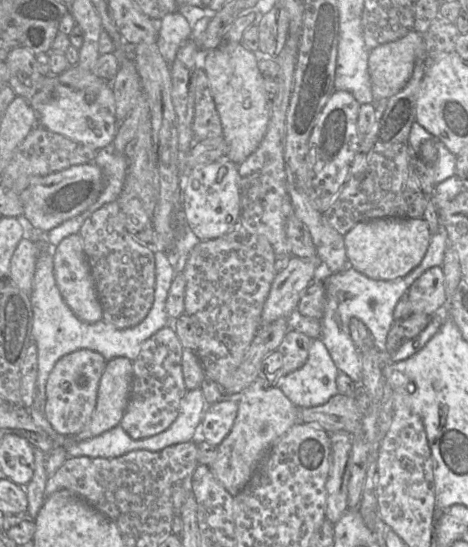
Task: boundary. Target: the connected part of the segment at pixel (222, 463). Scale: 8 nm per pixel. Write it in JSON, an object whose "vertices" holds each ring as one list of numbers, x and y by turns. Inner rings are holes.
{"vertices":[[261,379,255,380,235,399,238,401,236,420,231,432,218,446,217,458,210,466,233,497,249,484,270,448,299,422,299,408,278,387,268,386]]}

